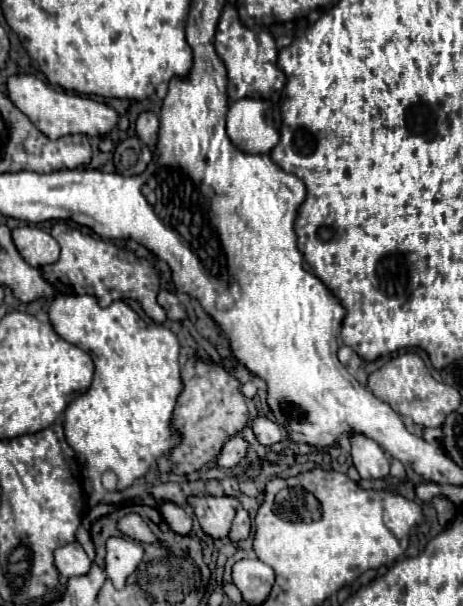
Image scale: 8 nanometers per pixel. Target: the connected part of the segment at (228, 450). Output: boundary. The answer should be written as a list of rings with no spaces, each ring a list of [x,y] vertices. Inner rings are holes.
[[[234,436],[223,445],[221,457],[219,457],[219,465],[221,467],[233,467],[237,465],[246,456],[248,450],[247,442],[239,437]]]

